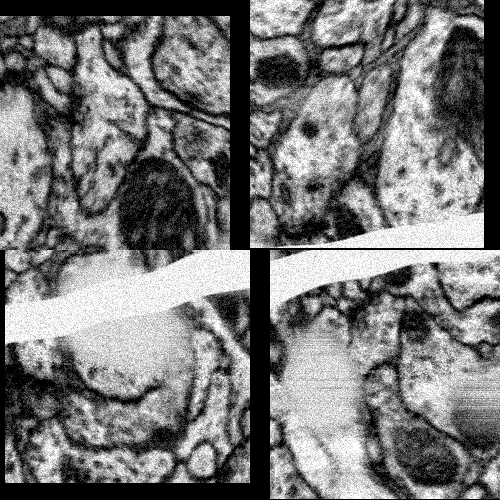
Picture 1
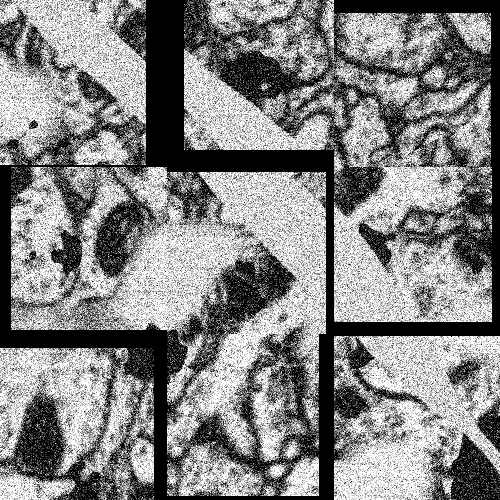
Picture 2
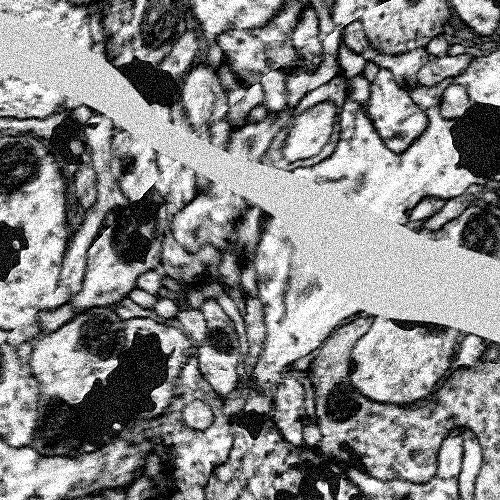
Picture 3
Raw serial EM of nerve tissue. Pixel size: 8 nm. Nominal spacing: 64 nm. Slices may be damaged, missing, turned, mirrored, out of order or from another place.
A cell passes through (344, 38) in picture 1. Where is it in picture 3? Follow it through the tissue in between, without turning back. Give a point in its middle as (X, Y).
(157, 22)

